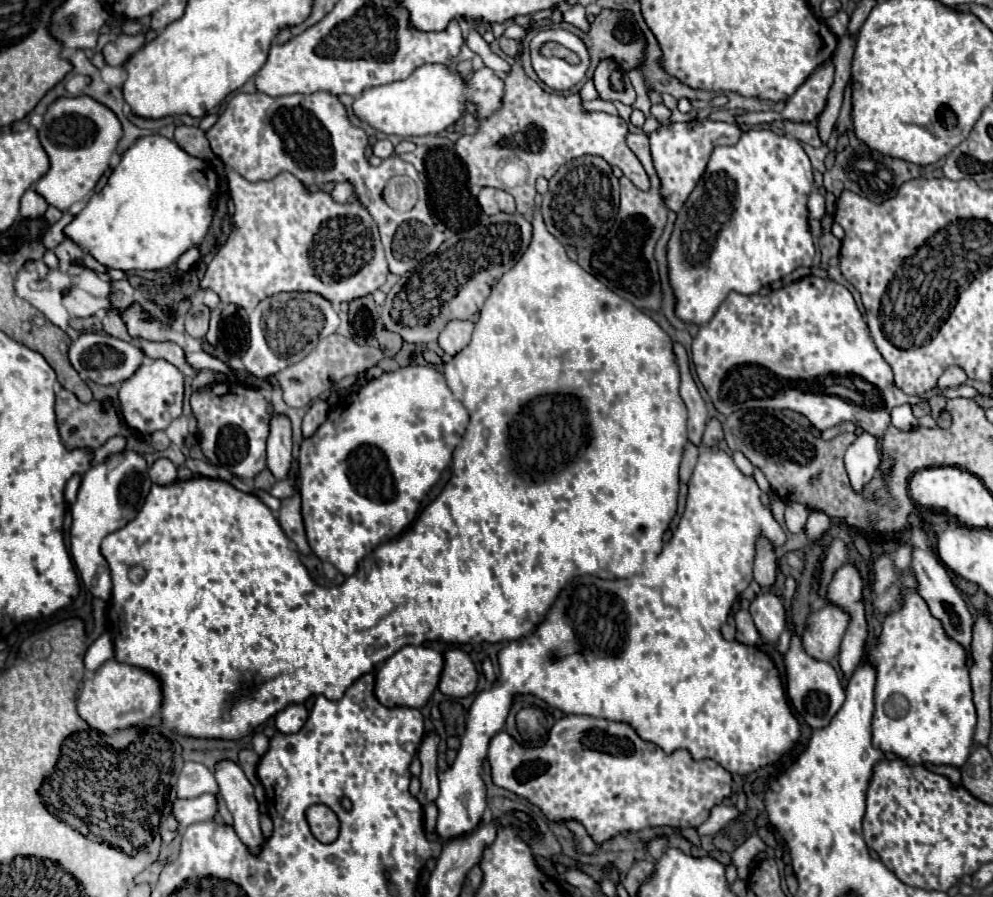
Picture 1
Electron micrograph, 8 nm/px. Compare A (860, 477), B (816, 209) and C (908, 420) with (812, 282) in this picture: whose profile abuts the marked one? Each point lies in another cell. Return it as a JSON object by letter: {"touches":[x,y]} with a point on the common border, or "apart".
{"A":{"touches":[871,433]},"B":"apart","C":{"touches":[893,408]}}

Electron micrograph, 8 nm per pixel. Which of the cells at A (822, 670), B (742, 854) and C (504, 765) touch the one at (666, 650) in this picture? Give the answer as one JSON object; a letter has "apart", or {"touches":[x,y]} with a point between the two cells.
{"A":{"touches":[791,704]},"B":"apart","C":{"touches":[653,742]}}

